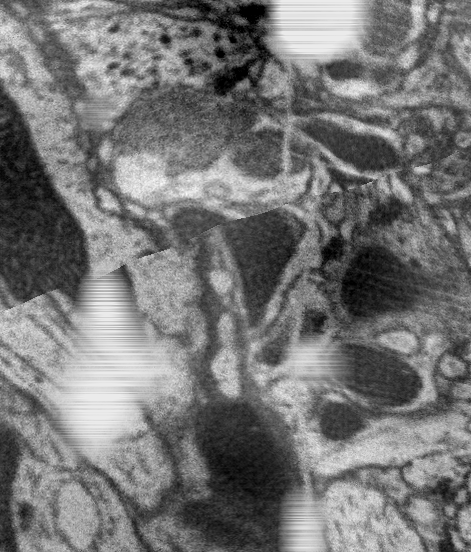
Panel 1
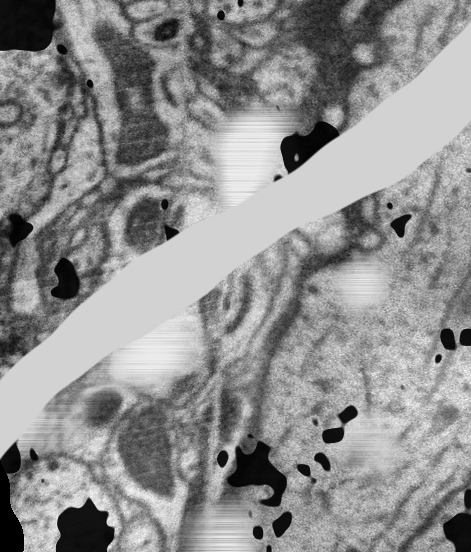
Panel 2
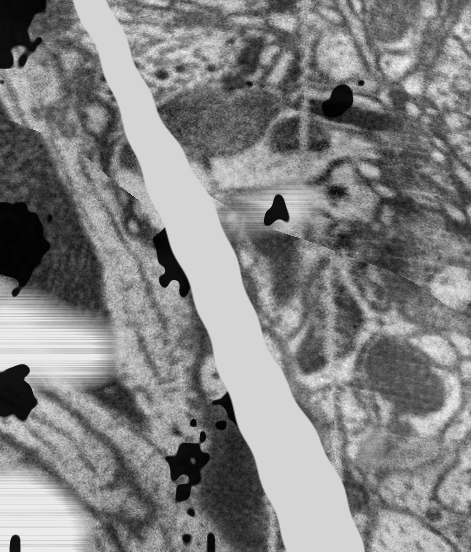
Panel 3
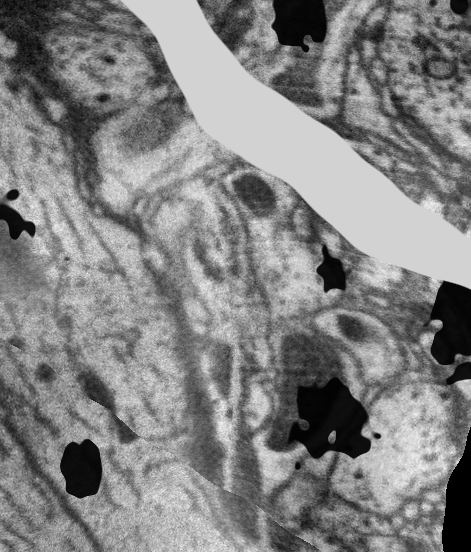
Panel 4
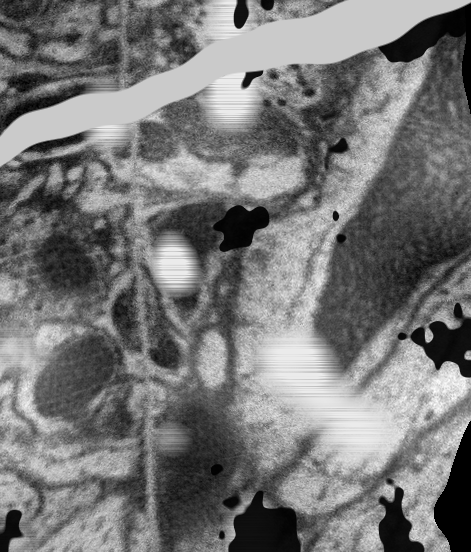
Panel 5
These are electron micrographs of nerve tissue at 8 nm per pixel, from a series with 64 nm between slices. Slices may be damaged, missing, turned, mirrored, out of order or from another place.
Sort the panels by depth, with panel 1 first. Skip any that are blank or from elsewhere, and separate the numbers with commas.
1, 5, 3, 4, 2

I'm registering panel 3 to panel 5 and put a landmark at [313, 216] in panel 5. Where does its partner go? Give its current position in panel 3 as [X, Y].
[123, 243]

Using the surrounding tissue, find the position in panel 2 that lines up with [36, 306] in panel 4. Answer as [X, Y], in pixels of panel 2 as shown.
[430, 372]

